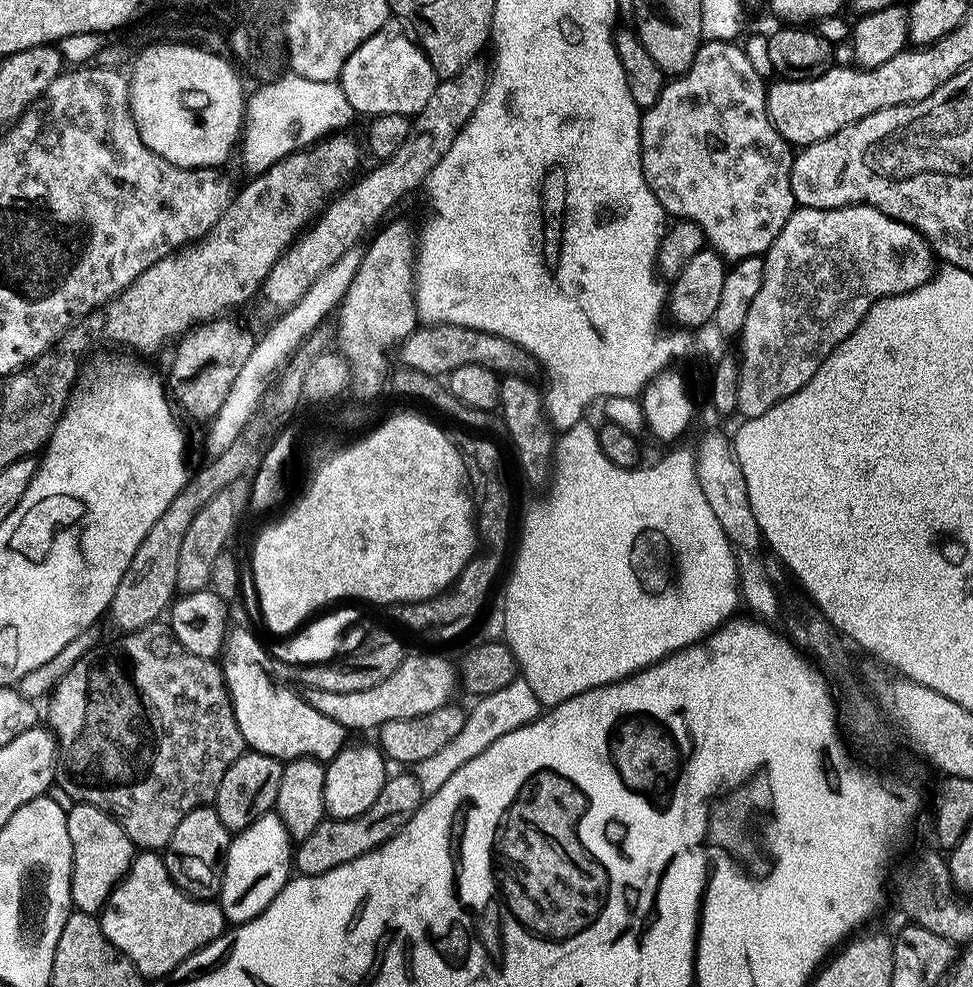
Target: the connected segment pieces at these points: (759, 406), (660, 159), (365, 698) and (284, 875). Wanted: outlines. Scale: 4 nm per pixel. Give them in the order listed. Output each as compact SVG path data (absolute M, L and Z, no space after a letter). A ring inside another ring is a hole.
M861 206L858 208L814 210L813 208L797 207L796 212L790 218L790 222L786 222L782 234L774 242L774 246L767 256L763 257L766 266L766 278L762 282L762 290L758 293L754 307L750 309L750 318L746 318L746 326L742 333L744 356L739 357L740 389L736 399L738 409L740 408L742 414L741 417L744 420L762 418L762 414L770 414L770 410L774 410L776 404L781 404L786 398L798 394L798 390L805 388L814 378L814 374L818 374L818 370L822 370L822 362L826 362L826 358L830 358L830 354L834 354L834 350L838 346L842 346L842 342L846 342L846 338L850 338L850 334L854 334L854 330L858 330L858 326L862 326L866 314L875 304L891 296L905 296L931 282L934 275L932 260L934 261L932 247L929 246L921 232L915 232L910 226L882 214L877 208Z
M704 42L700 47L700 52L697 54L693 68L685 73L684 76L675 77L661 94L657 106L645 111L640 121L642 166L644 167L644 177L650 186L650 190L656 195L660 205L666 209L669 217L676 216L674 218L677 221L692 221L698 227L703 228L707 243L713 249L724 248L724 236L728 236L728 240L732 240L732 244L740 244L740 252L732 252L732 262L745 260L751 256L760 257L760 248L764 248L764 244L768 244L768 236L764 236L764 232L768 232L768 224L772 224L772 220L768 220L768 216L764 216L764 220L760 220L760 208L764 208L764 212L768 212L768 207L772 206L772 200L768 200L768 196L760 196L760 192L756 192L756 188L740 188L740 192L736 192L736 184L744 184L744 168L740 168L740 164L736 164L736 160L724 160L724 156L712 156L712 152L748 152L748 148L752 148L752 144L760 144L760 136L764 136L764 152L768 152L768 148L776 148L776 152L780 152L780 148L788 145L768 118L769 85L767 83L764 84L759 70L752 65L751 58L739 46L740 44L736 42ZM696 136L700 136L700 152L708 152L708 148L712 148L712 152L708 152L708 156L696 156Z
M405 656L402 666L390 678L368 691L354 694L331 694L316 691L313 688L304 688L302 692L304 701L343 729L346 727L350 730L373 730L374 732L391 721L416 720L416 700L420 696L420 688L418 684L410 682L410 670L406 670L408 662L410 659Z
M275 814L263 816L254 826L250 826L244 832L239 833L233 839L231 846L228 847L223 869L224 885L220 887L218 903L224 911L224 917L227 918L229 925L248 924L254 918L261 916L294 876L294 841L292 835L286 830L282 818Z

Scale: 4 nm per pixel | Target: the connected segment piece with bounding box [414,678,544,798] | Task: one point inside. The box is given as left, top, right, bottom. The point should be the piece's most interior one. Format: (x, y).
(495, 715)

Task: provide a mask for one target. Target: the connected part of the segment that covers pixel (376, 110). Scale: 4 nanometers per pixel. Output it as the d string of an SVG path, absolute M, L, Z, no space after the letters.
M393 18L386 26L382 26L382 30L378 30L378 34L374 34L362 47L354 50L338 83L343 88L344 97L353 113L360 115L361 112L367 118L386 114L415 118L426 106L426 102L434 98L438 77L428 55L414 39L405 21Z

